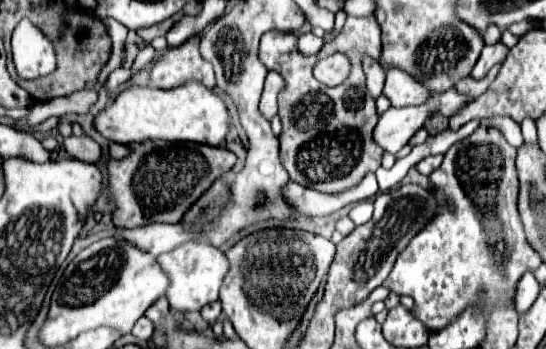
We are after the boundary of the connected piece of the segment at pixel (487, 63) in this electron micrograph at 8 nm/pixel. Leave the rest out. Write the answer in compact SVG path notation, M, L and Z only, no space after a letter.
M500 41L494 43L494 45L486 45L486 47L482 49L482 55L480 55L480 59L478 59L474 71L472 71L472 77L474 77L474 79L486 77L486 73L488 73L496 63L502 63L502 61L506 59L506 55L508 55L508 47L502 45Z

